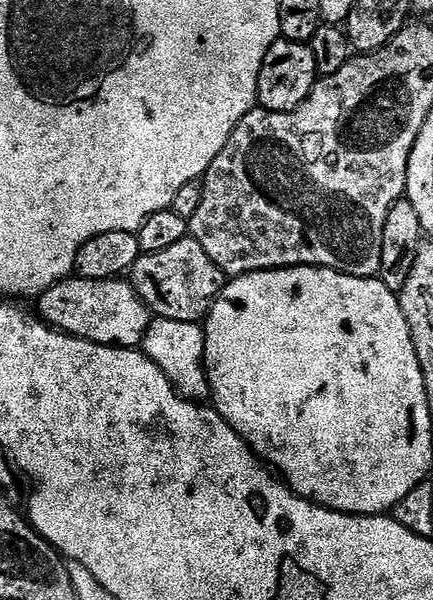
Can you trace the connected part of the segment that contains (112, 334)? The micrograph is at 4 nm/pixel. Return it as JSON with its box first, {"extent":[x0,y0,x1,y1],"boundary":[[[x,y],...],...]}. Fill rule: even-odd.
{"extent":[37,275,152,348],"boundary":[[[80,275],[53,284],[37,297],[37,315],[51,328],[109,348],[138,348],[152,319],[146,303],[125,279],[85,280]]]}

